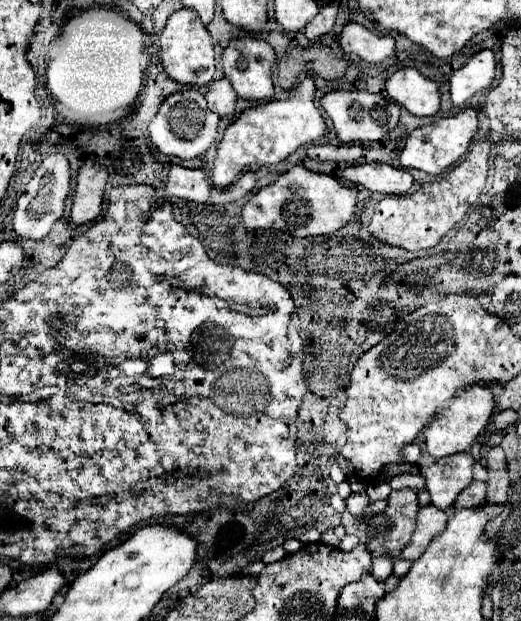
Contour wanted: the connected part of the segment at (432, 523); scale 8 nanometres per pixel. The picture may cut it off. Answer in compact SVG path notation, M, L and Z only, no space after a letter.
M432 504L420 508L418 520L416 520L416 530L412 534L412 540L402 550L402 558L416 560L420 554L424 554L430 540L446 528L446 522L448 522L448 514L444 510L440 510Z

